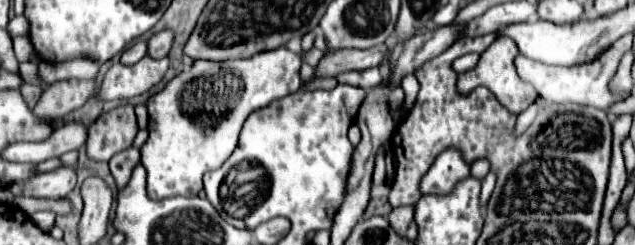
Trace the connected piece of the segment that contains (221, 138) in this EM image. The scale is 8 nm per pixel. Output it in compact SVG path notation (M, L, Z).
M285 46L259 52L253 58L227 60L223 64L195 60L191 70L179 72L161 92L153 94L147 100L149 138L141 146L141 164L147 170L149 198L197 196L203 188L203 174L217 170L235 150L247 116L301 88L299 68L301 56Z

